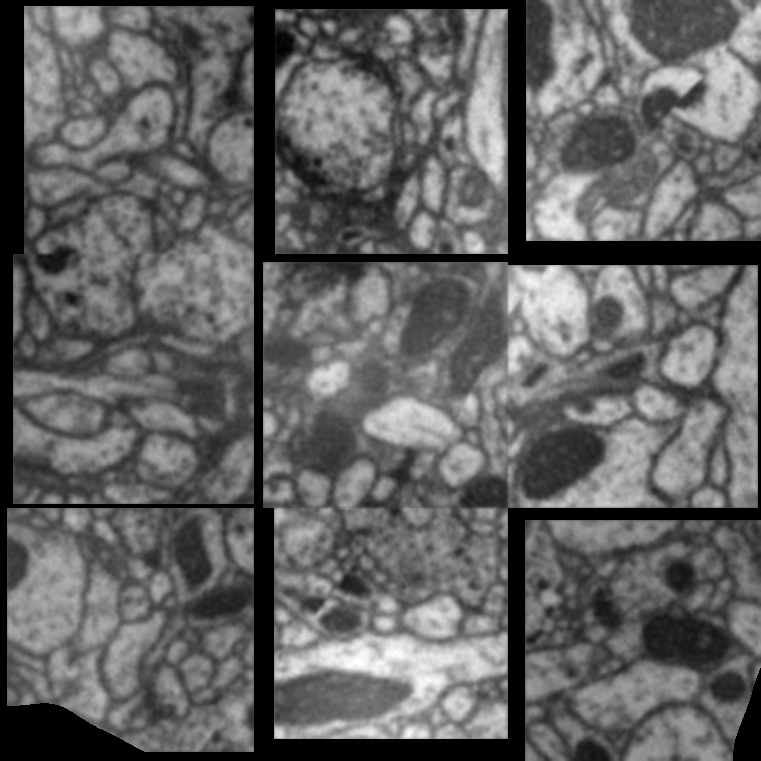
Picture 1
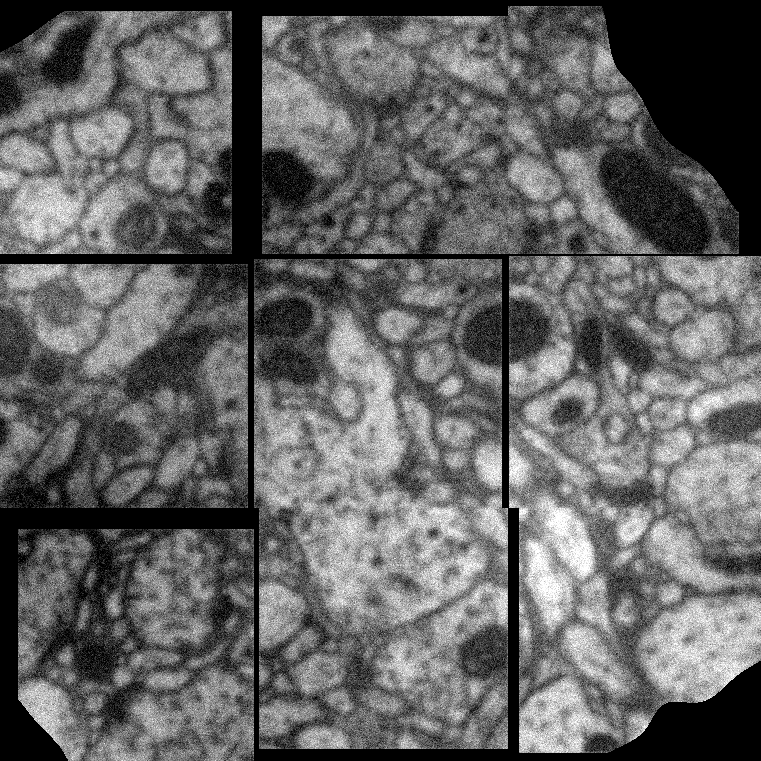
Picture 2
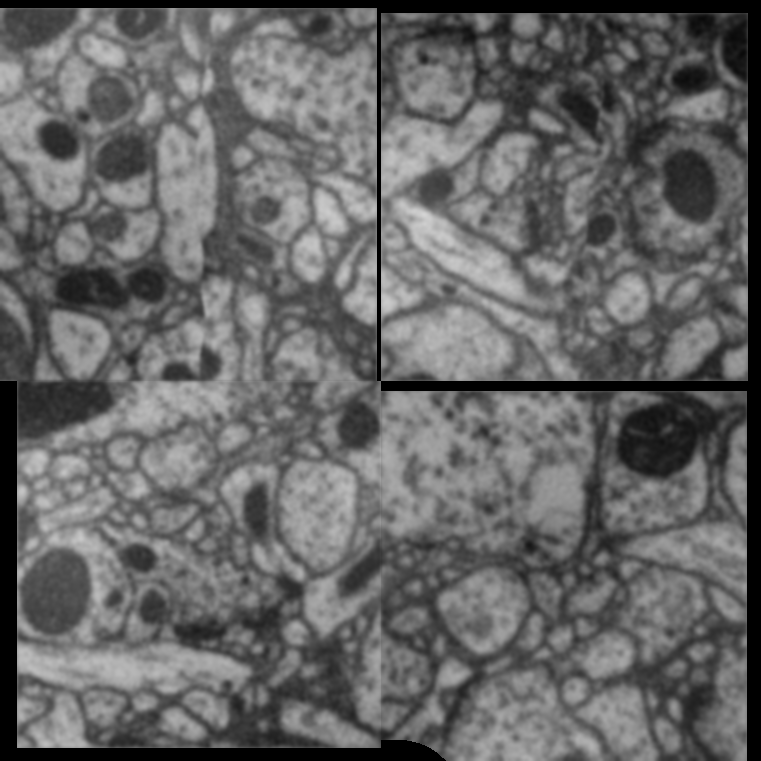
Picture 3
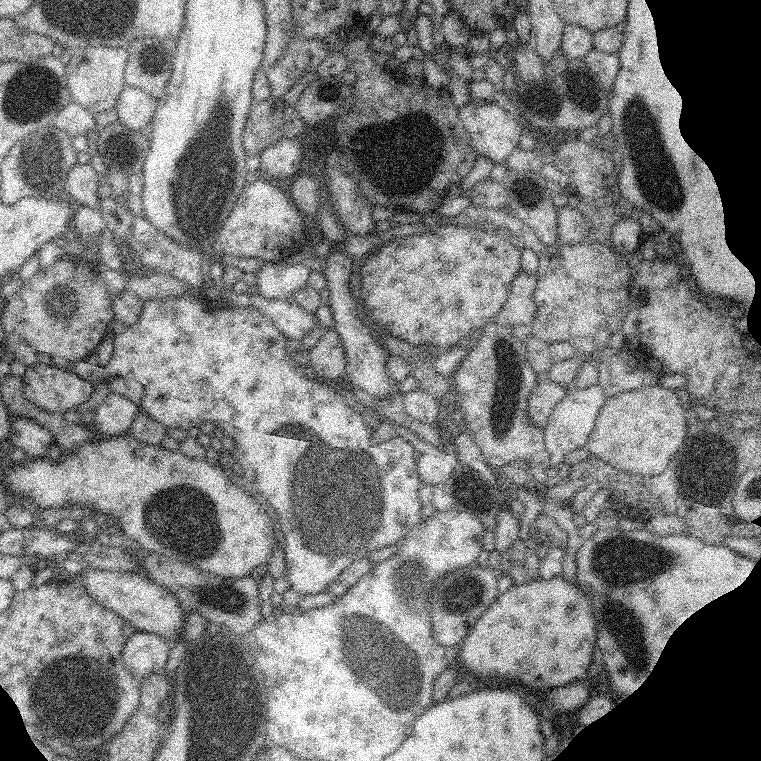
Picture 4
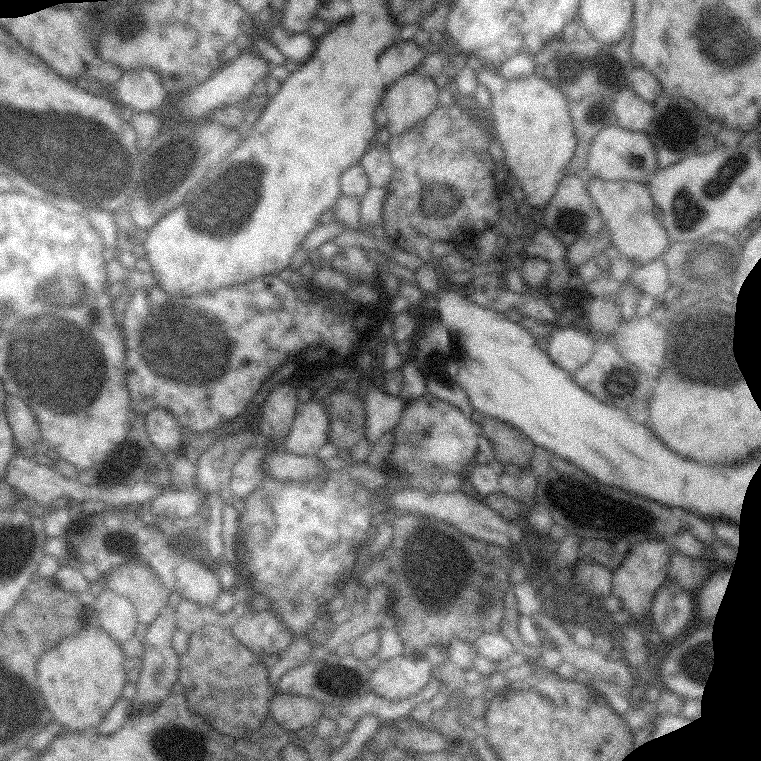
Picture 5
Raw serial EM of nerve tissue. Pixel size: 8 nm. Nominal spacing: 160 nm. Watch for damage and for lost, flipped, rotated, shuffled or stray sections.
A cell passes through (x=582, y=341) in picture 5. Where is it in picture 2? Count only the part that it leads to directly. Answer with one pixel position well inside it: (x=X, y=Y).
(x=166, y=165)

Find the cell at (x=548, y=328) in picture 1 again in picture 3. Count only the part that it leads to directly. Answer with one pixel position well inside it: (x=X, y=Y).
(x=184, y=193)

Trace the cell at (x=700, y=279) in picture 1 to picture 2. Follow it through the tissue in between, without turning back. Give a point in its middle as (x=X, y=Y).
(x=23, y=151)

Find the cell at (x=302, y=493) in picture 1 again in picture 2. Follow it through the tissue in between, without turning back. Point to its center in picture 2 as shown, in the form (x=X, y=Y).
(x=430, y=362)

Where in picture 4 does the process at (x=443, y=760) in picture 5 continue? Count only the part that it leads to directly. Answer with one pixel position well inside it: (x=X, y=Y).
(x=548, y=27)

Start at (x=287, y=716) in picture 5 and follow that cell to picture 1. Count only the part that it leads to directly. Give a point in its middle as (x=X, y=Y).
(x=197, y=671)

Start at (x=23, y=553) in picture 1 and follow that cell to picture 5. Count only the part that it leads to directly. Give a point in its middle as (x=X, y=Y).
(x=82, y=678)

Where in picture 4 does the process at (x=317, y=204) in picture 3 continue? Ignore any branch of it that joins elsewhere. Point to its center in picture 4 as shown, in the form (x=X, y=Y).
(x=114, y=417)

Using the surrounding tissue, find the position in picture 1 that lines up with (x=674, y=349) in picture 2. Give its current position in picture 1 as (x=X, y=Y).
(x=173, y=643)

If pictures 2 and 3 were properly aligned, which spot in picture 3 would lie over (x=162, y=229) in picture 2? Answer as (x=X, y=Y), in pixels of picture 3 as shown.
(x=129, y=88)

